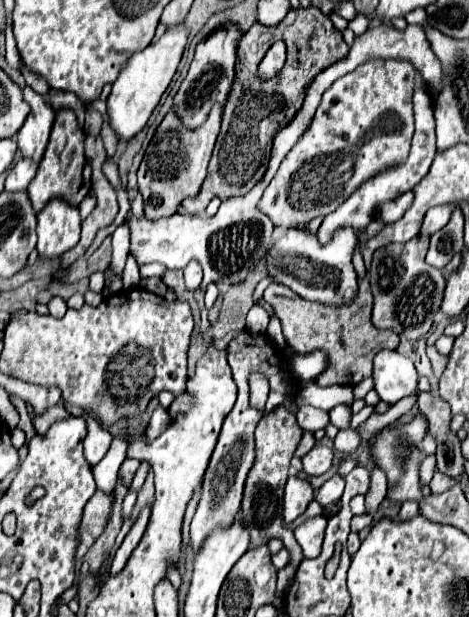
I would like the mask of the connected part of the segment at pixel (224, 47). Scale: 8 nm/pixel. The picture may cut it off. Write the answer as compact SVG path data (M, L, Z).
M230 25L230 27L214 31L206 41L198 43L190 71L188 71L186 79L182 81L180 91L174 97L174 109L186 127L200 127L206 121L210 107L214 103L220 103L220 105L226 103L226 97L228 97L232 81L234 81L236 45L238 45L240 37L242 37L242 33L234 25Z

